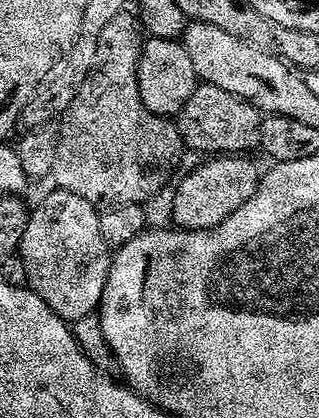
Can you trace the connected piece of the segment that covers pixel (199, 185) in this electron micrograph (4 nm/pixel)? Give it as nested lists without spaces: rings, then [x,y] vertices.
[[[211,158],[202,164],[196,172],[188,172],[182,178],[179,189],[175,192],[175,205],[171,216],[175,219],[174,227],[179,230],[205,230],[216,228],[225,222],[259,188],[261,172],[258,172],[247,158]]]

